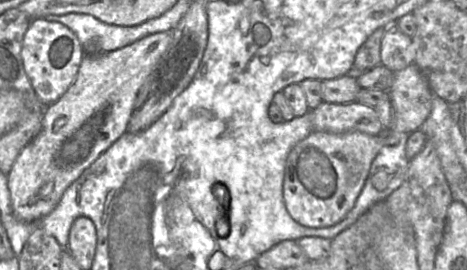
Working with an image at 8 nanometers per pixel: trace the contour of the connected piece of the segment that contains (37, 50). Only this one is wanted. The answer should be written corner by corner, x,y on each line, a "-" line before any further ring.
35,18
25,32
21,49
23,66
36,95
45,106
56,102
67,91
84,56
78,37
62,23

